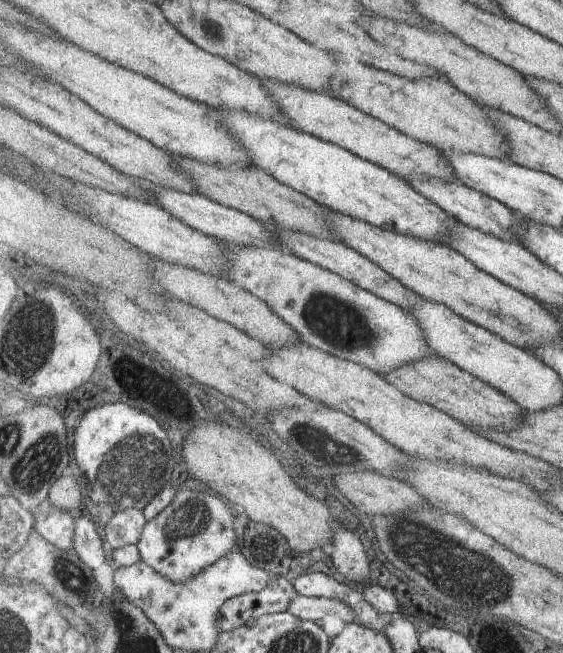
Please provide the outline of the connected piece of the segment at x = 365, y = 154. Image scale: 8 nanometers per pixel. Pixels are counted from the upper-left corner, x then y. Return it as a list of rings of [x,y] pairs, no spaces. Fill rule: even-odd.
[[[272,78],[261,79],[261,82],[267,86],[271,98],[281,106],[281,112],[289,116],[293,127],[301,128],[302,131],[339,145],[409,181],[433,179],[459,182],[453,166],[449,164],[447,153],[434,145],[407,136],[401,130],[393,128],[361,109],[358,110],[347,101],[342,101],[338,96],[305,90]]]

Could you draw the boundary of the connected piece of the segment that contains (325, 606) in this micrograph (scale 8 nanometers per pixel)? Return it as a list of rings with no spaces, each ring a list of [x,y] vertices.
[[[300,594],[299,598],[291,604],[288,612],[293,613],[293,616],[297,616],[297,618],[303,618],[303,620],[314,621],[335,614],[346,623],[359,622],[351,607],[340,601],[339,598],[308,597]]]

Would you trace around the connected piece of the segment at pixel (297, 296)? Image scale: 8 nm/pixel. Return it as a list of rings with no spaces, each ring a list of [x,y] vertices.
[[[225,243],[224,247],[232,258],[231,281],[243,290],[265,300],[275,314],[279,314],[285,322],[289,322],[299,332],[303,343],[341,360],[365,366],[377,374],[393,372],[407,364],[435,356],[433,348],[427,344],[425,330],[421,328],[421,324],[415,320],[412,313],[355,284],[354,281],[286,252],[282,248],[251,248],[233,243]]]

